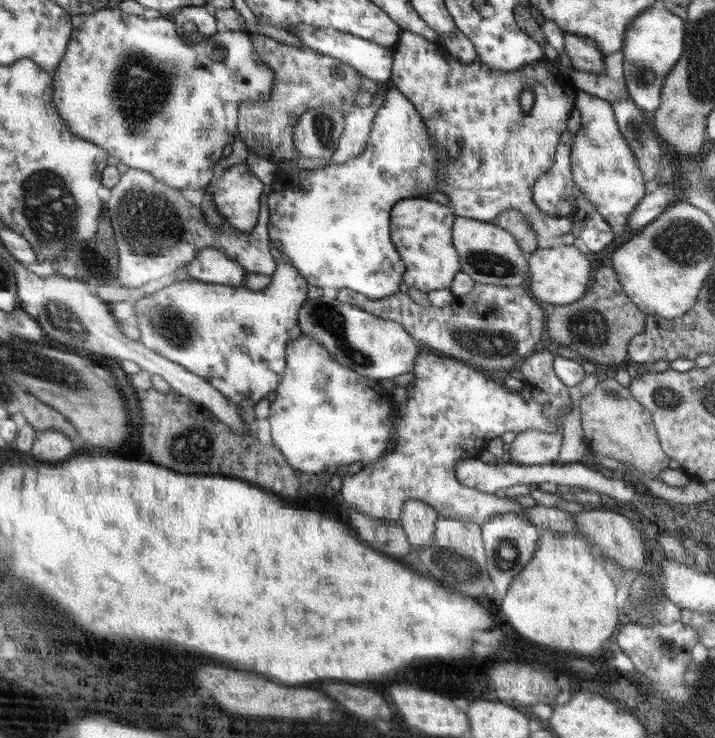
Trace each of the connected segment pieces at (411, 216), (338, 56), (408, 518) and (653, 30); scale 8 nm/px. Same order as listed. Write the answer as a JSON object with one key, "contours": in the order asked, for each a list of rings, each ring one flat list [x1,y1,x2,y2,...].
{"contours":[[[405,198,391,210,391,241,394,243,406,269,403,282,424,292,449,289,462,270,459,251,454,245,455,213,449,206,431,199]],[[300,23,292,32,299,41,318,54,328,55,332,59,344,62,355,68,366,78,378,82,386,82,392,77,391,66,394,64,394,49,380,46,379,43,370,42,368,39,357,37,336,29,313,27,309,24]],[[414,499,404,502,402,517,398,522,402,525,411,546,419,549,431,545,435,522,439,517,435,508,421,500]],[[651,7,634,17,626,33,622,48,624,82,629,96,646,115,651,115,663,102,663,85,667,74,681,59,686,40,686,20,668,9]]]}

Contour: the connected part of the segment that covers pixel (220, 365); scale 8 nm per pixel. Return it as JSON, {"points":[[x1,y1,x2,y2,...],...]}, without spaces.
{"points":[[272,242,272,250,275,251,276,259,278,262,278,268,274,273,271,274,270,284,259,290,252,291,247,289,247,287,233,287,226,286,223,284,212,284,207,282,202,282,196,279,178,281,176,284,170,283,168,288,162,288,150,296,146,296,144,300,140,300,136,304,136,314,138,314,138,328,140,328,142,343,149,350,156,351,156,354,164,355,166,358,171,359,172,362,180,363,180,366,186,367,188,371,192,371,192,374,200,375,200,378,205,378,212,387,216,387,224,396,228,399,234,401,241,408,251,410,256,402,266,399,266,396,279,388,278,382,282,378,282,372,286,372,287,363,287,353,286,346,290,340,298,338,301,335,300,330,298,330,298,319,299,310,305,304,308,299,308,282,301,274,300,271,293,265,292,261,289,261,288,257,280,254,276,250,275,243]]}

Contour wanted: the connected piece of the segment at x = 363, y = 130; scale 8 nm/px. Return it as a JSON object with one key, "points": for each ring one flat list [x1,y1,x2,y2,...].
{"points":[[378,93,374,103,367,107,356,105,352,113,345,116,346,124,342,137,339,138,339,147,330,158,330,164,344,164,353,156,362,154,367,148,371,130,378,110,380,110,385,93]]}

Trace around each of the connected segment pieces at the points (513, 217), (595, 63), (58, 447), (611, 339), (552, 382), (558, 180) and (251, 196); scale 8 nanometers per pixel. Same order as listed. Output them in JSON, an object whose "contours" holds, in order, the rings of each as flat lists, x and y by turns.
{"contours":[[[513,208,505,210,495,218,494,223,513,234,518,239,519,246,522,247,524,253,534,253,538,248,535,230,532,230,526,217,519,210]],[[571,32,564,33,566,48,564,52,570,57,572,70,605,74,605,56,591,38,582,38]],[[55,430,37,431,36,440,30,450,32,458,44,460,44,463,68,460,72,452,74,452,72,440]],[[610,266,592,271,592,282,582,298,567,305,553,305,548,314,548,336,598,365,625,367,630,361,630,341,646,328,647,315,631,301]],[[542,349,532,357,525,358,518,369,523,372,523,383,532,389,532,399,542,404,545,415,560,429,561,418,558,419,558,414,562,408,568,412,572,401,569,388,555,375,553,360,554,356]],[[570,131,562,134,558,152,555,153,554,165,535,182,533,199,545,213,559,219,571,218,574,227,571,233,575,236,577,243,585,247,588,252,600,252,614,240,616,235,610,231,611,226,576,186,574,171,571,169,571,146,574,144,574,138,574,134]],[[244,163,234,165,234,168,219,170,217,177,205,186,205,192,212,196,216,210,222,218,240,232,251,232,258,225,262,190,266,190,266,185,252,174,250,168]]]}

